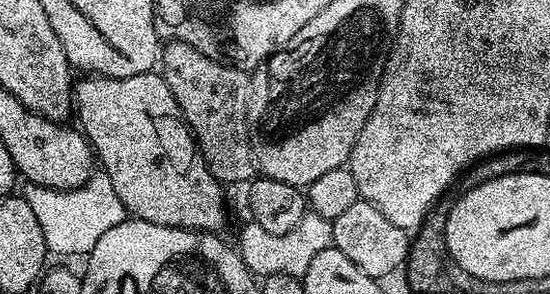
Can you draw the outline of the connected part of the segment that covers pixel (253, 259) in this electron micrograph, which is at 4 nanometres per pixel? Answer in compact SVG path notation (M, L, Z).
M307 211L303 220L291 229L290 233L275 235L267 233L258 223L246 222L247 225L239 235L237 252L246 268L256 276L264 277L283 273L284 275L302 278L311 260L321 253L323 249L333 245L333 222L330 219L319 217L318 214Z

